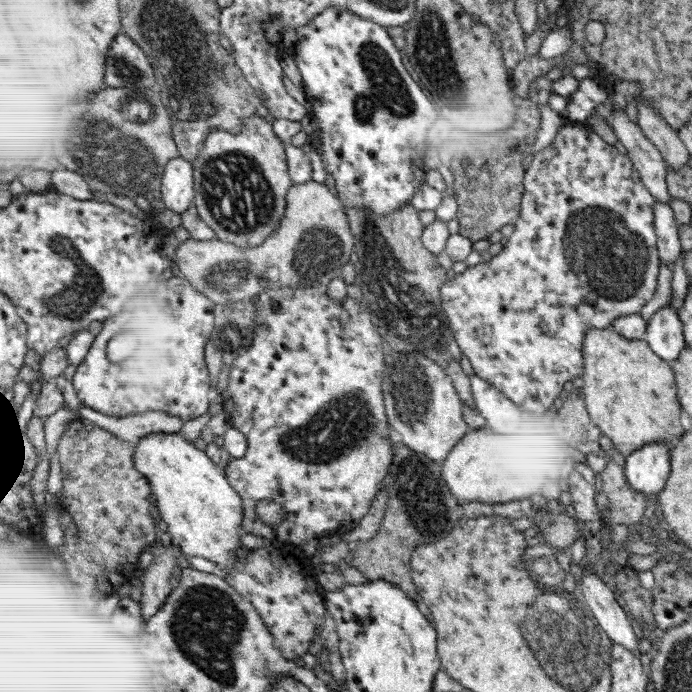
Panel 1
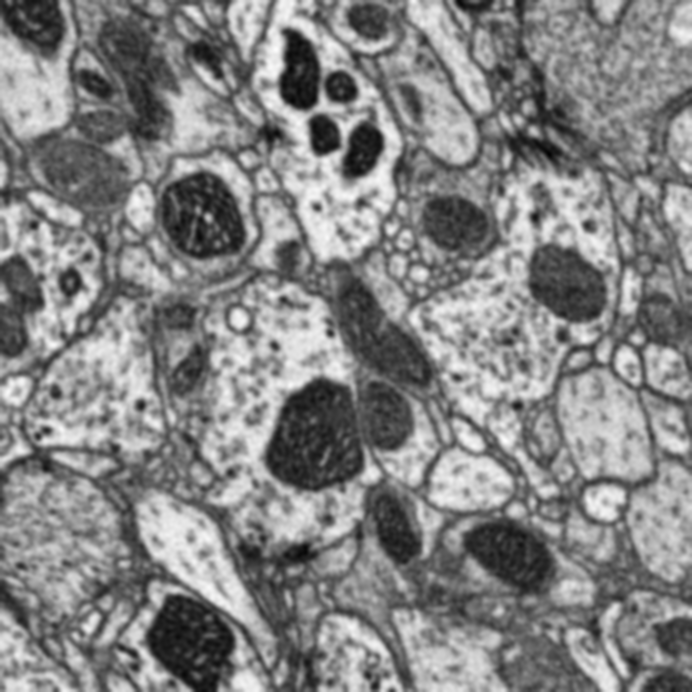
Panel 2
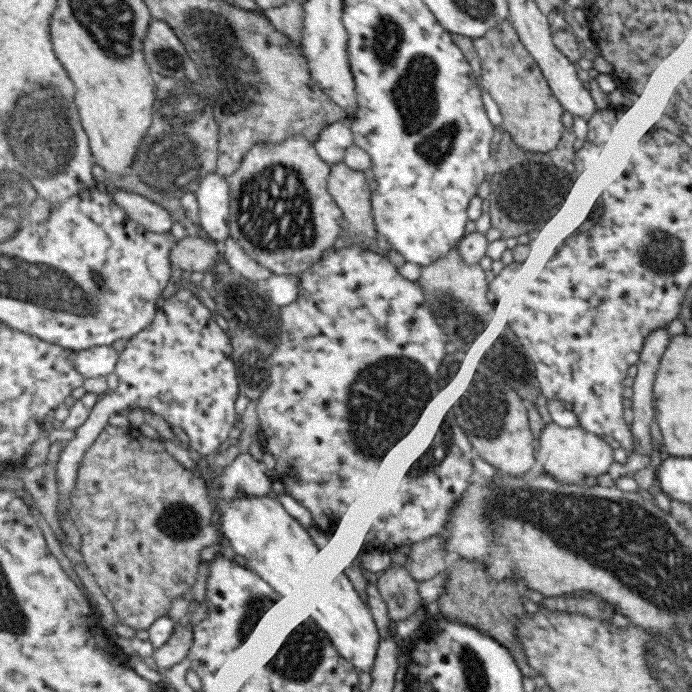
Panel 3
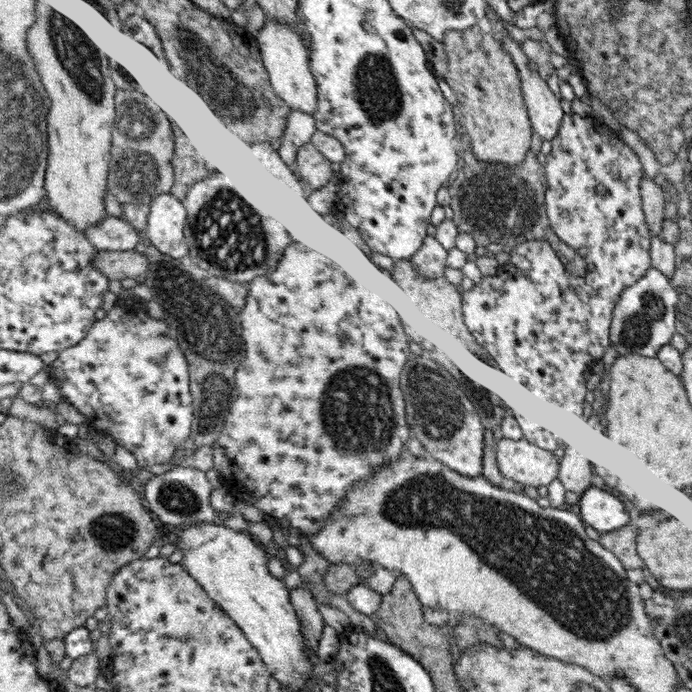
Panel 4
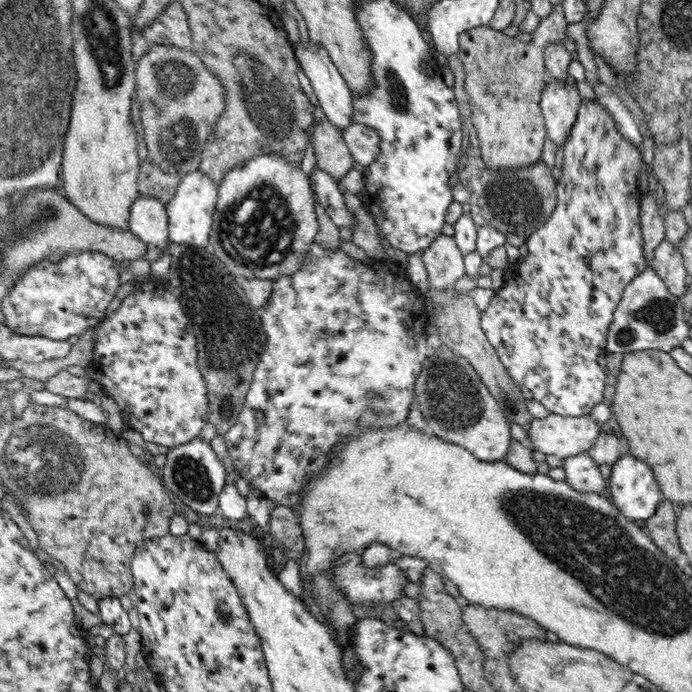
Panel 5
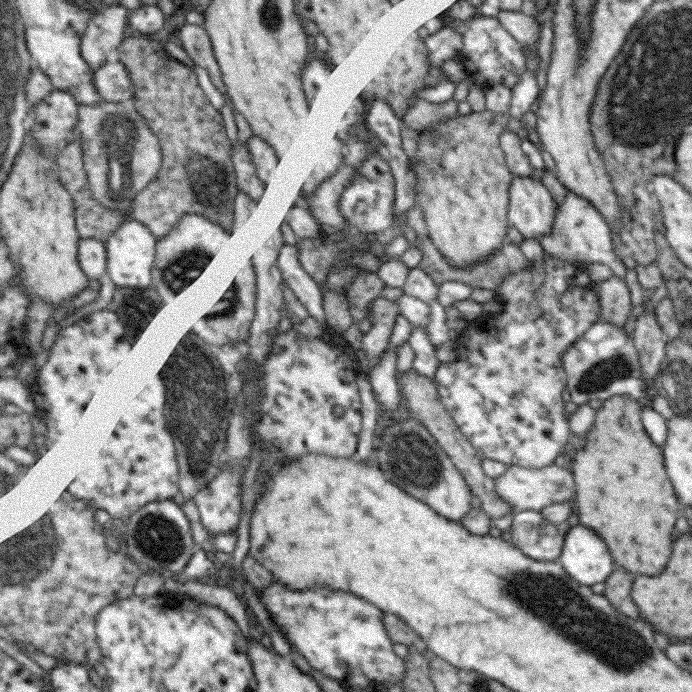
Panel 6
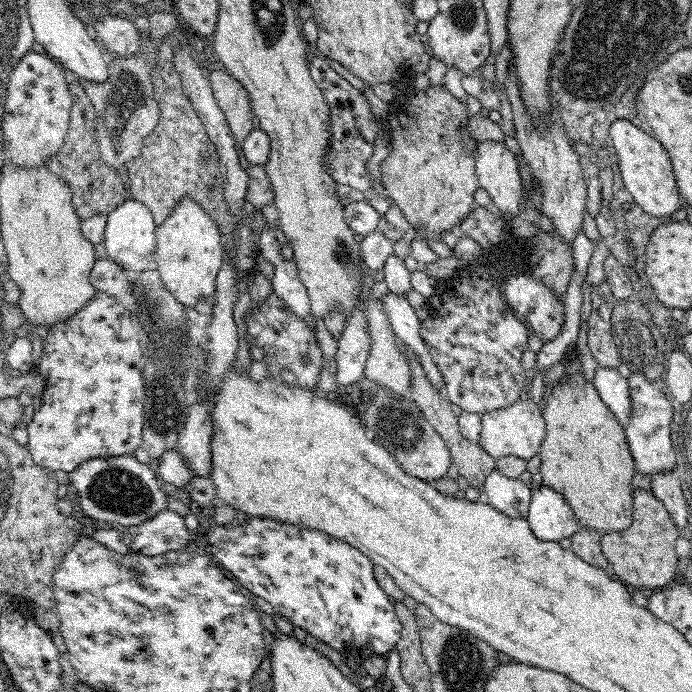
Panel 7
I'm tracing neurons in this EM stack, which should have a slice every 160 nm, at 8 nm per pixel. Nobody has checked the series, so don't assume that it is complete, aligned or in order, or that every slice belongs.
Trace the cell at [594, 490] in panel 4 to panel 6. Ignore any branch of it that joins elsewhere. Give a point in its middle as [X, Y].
[584, 555]

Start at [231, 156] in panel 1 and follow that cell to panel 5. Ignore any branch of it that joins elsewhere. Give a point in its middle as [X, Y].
[264, 223]

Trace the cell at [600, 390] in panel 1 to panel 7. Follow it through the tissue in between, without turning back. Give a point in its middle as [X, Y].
[586, 455]

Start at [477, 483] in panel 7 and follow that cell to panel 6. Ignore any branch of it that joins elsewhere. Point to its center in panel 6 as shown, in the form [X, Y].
[423, 397]

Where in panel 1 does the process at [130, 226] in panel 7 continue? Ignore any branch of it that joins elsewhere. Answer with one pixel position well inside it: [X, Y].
[179, 191]

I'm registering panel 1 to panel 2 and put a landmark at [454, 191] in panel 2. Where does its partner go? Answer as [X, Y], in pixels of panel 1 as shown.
[491, 169]

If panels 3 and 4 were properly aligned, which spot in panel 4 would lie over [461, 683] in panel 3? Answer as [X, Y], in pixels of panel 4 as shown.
[381, 684]

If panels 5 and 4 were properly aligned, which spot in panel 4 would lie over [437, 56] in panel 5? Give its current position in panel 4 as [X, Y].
[428, 59]

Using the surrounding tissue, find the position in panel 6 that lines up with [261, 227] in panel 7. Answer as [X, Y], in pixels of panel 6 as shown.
[295, 283]

